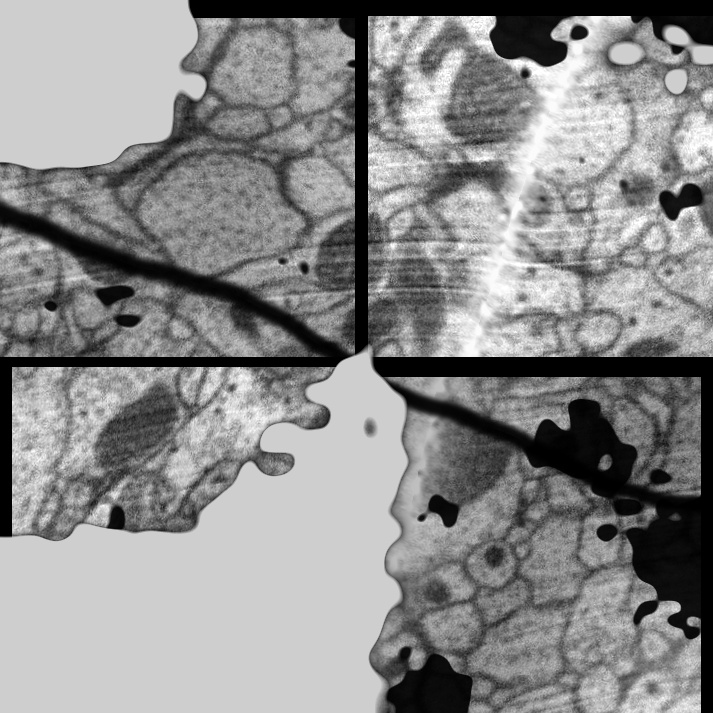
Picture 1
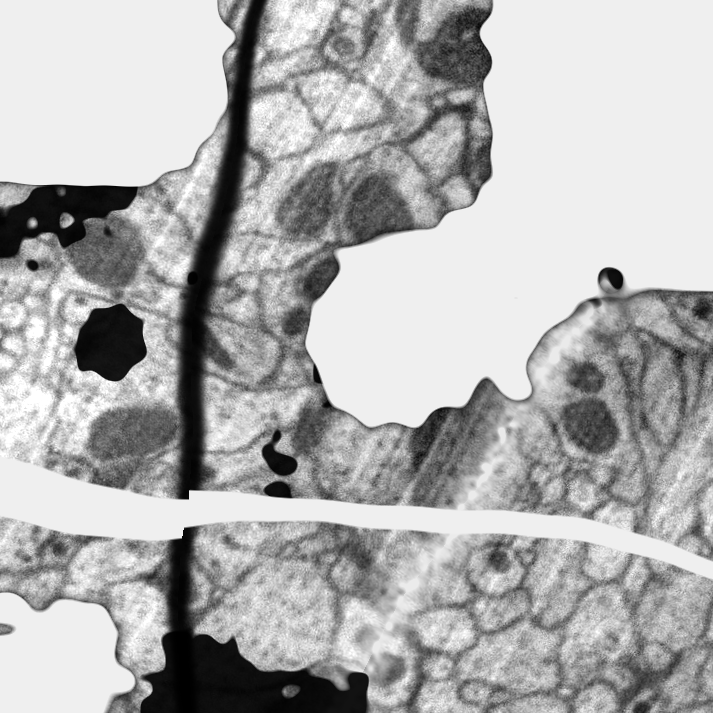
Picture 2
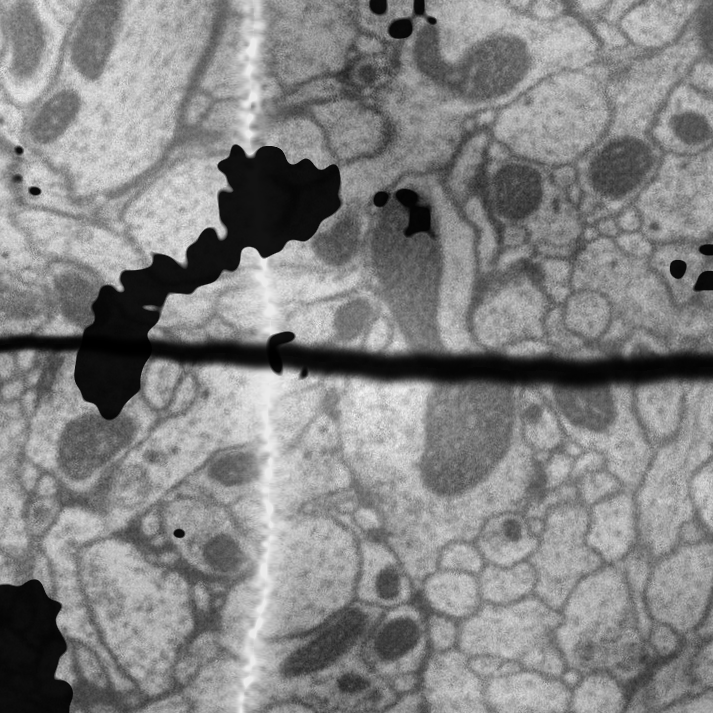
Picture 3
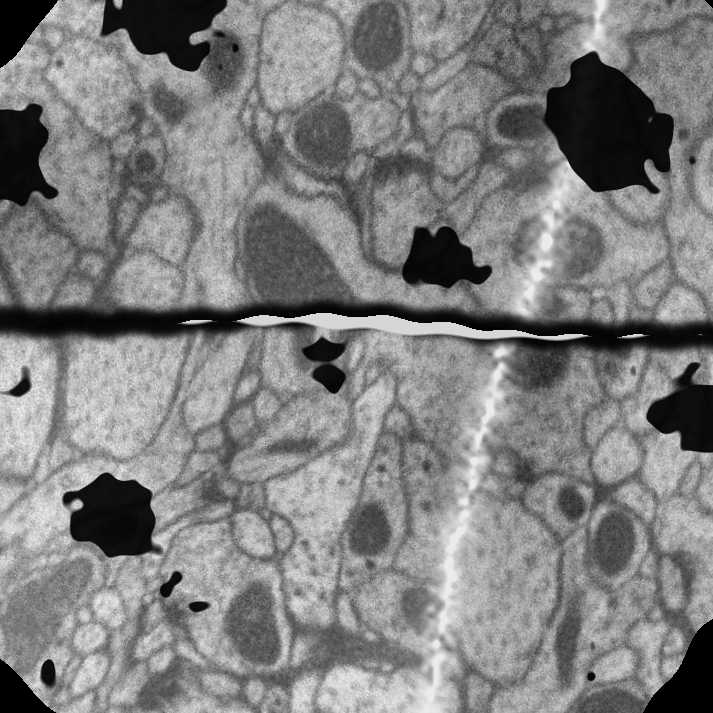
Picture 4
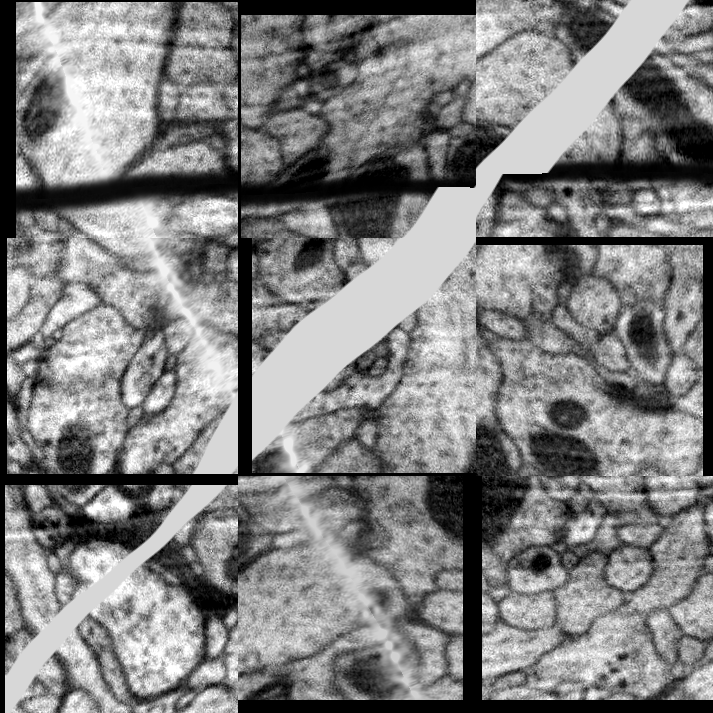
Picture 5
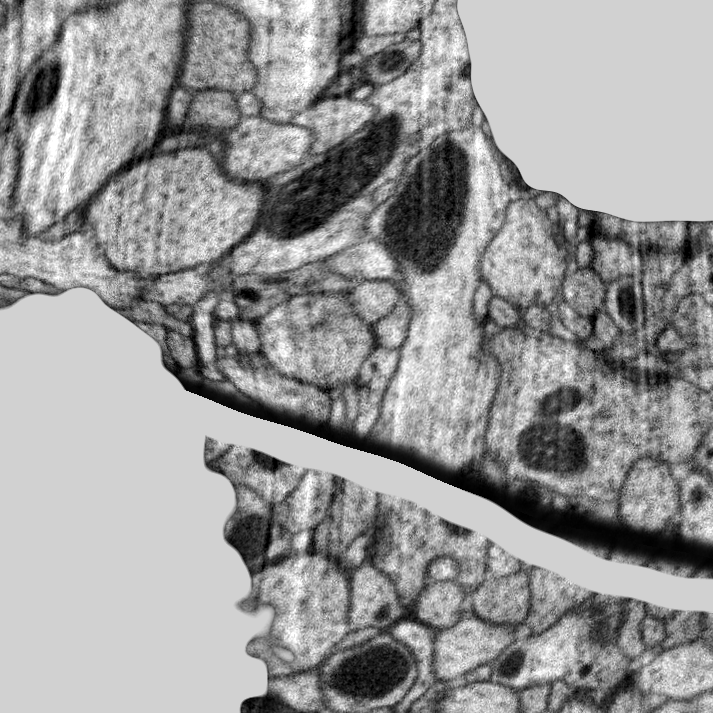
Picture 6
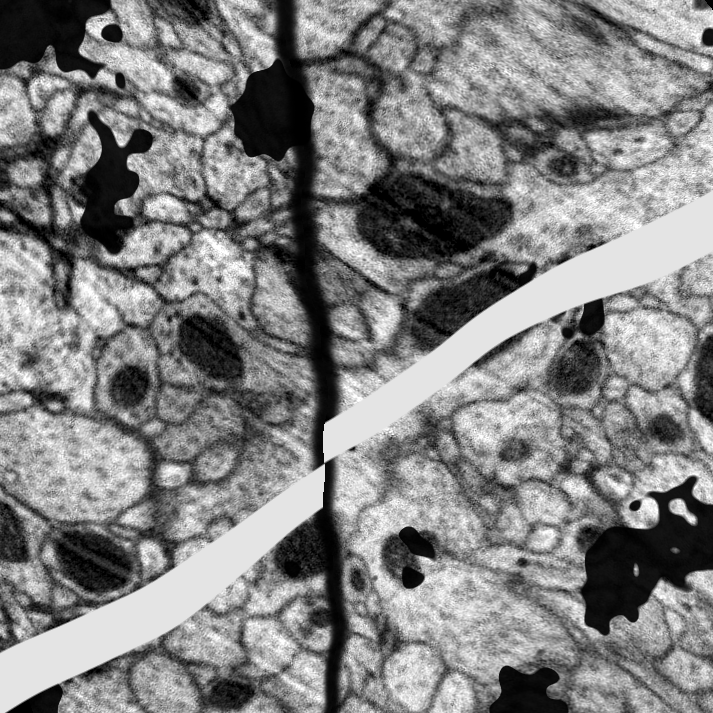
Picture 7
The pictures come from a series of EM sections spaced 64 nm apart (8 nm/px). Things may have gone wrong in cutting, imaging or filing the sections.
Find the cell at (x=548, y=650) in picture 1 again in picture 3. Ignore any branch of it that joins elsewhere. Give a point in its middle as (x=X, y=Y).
(x=522, y=632)

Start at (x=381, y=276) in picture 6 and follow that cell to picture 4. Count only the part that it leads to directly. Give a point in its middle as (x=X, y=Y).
(x=209, y=399)

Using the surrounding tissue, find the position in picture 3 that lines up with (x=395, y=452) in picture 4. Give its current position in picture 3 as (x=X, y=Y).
(x=316, y=410)

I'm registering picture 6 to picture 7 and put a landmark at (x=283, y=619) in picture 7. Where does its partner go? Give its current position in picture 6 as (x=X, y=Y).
(x=497, y=573)

